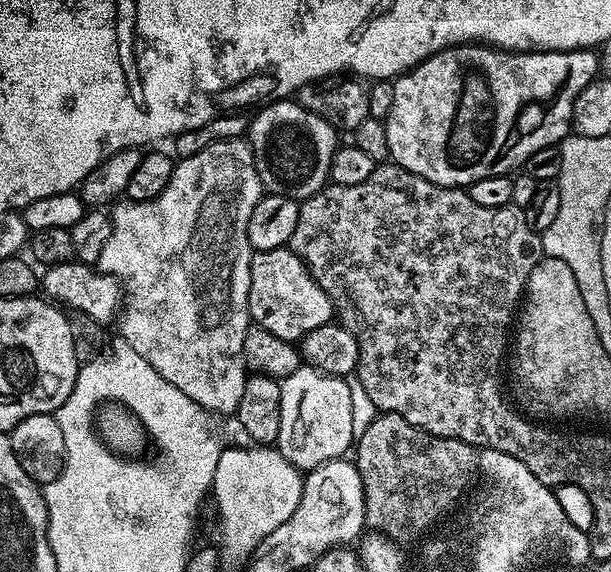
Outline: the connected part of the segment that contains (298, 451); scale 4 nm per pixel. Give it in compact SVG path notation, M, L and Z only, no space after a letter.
M303 365L291 373L291 377L280 380L281 416L279 437L275 444L278 451L302 472L332 459L340 459L345 450L352 448L355 436L351 429L351 392L344 378L318 371L312 365Z

